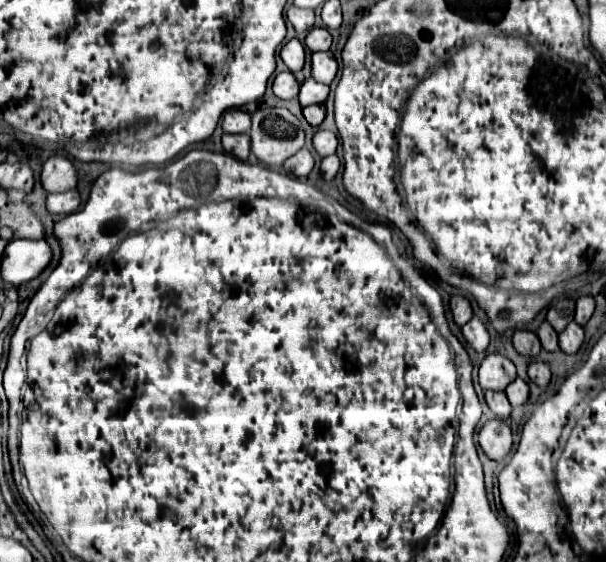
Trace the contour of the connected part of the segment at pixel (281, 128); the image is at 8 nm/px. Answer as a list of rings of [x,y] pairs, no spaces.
[[[265,107],[265,109],[257,109],[253,113],[253,127],[251,127],[251,151],[255,153],[255,157],[273,169],[281,169],[283,163],[295,155],[305,143],[305,133],[301,127],[301,121],[285,107]]]

